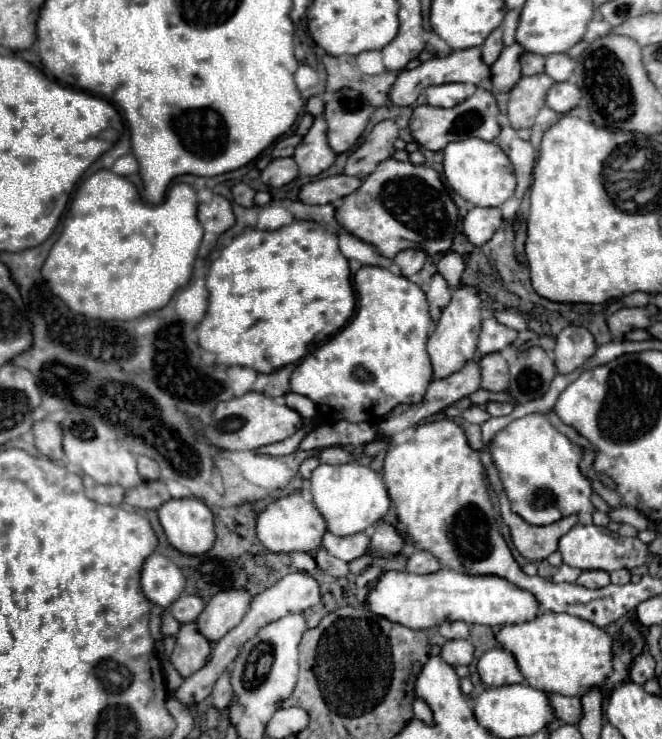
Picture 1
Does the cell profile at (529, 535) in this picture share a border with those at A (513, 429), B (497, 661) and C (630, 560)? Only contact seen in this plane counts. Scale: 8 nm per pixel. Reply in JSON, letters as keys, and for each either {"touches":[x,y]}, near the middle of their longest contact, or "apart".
{"A":{"touches":[531,523]},"B":"apart","C":{"touches":[566,533]}}

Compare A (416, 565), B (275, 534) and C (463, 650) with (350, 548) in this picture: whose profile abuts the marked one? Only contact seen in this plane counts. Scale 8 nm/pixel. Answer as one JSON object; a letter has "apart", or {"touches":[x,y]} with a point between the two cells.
{"A":"apart","B":{"touches":[322,540]},"C":"apart"}

